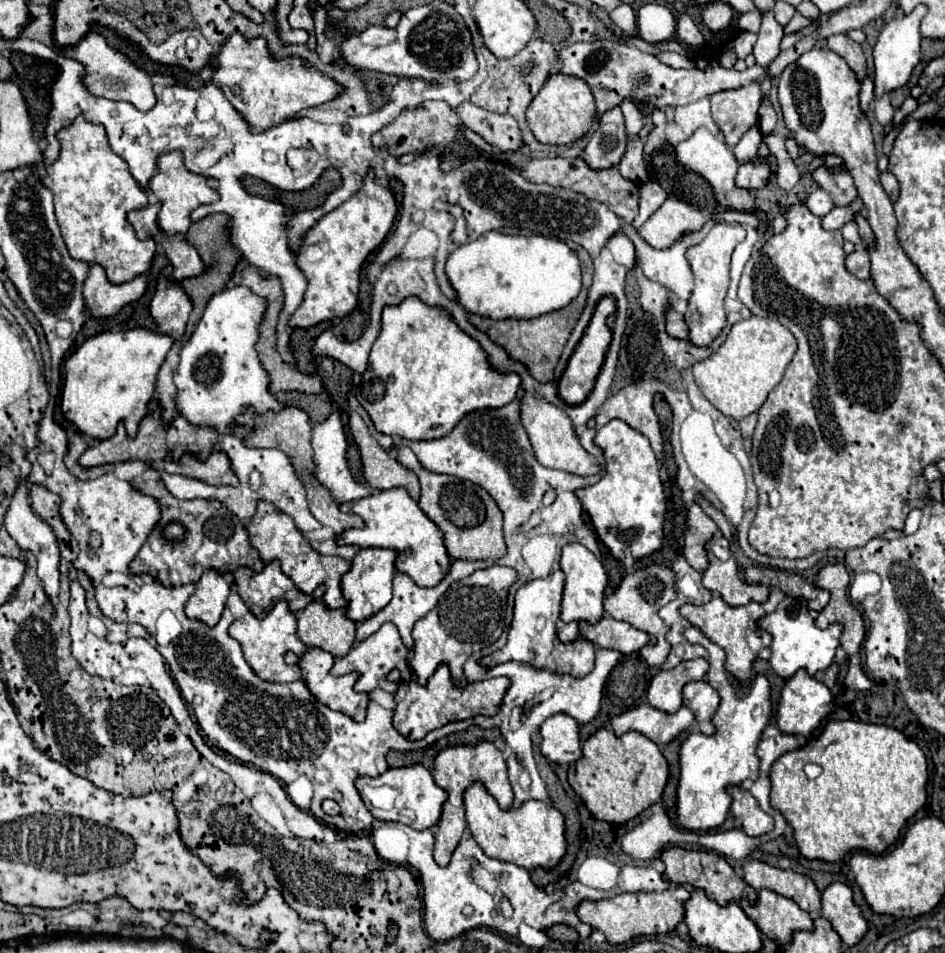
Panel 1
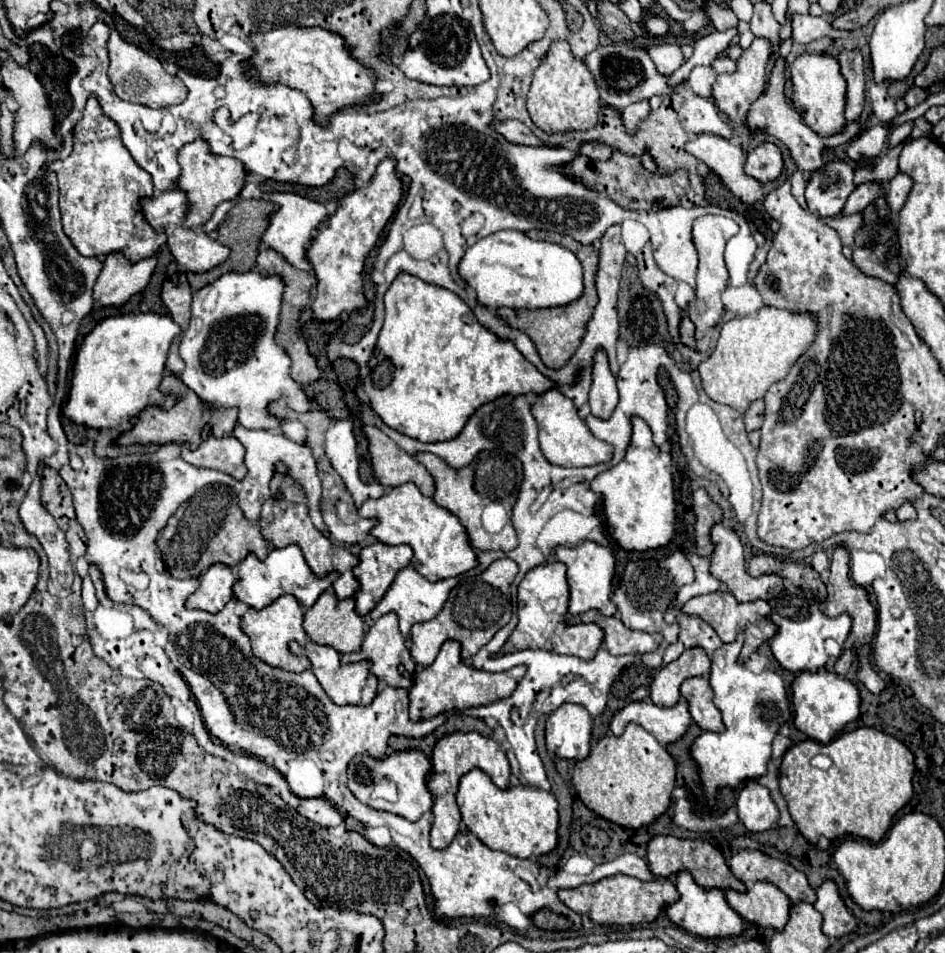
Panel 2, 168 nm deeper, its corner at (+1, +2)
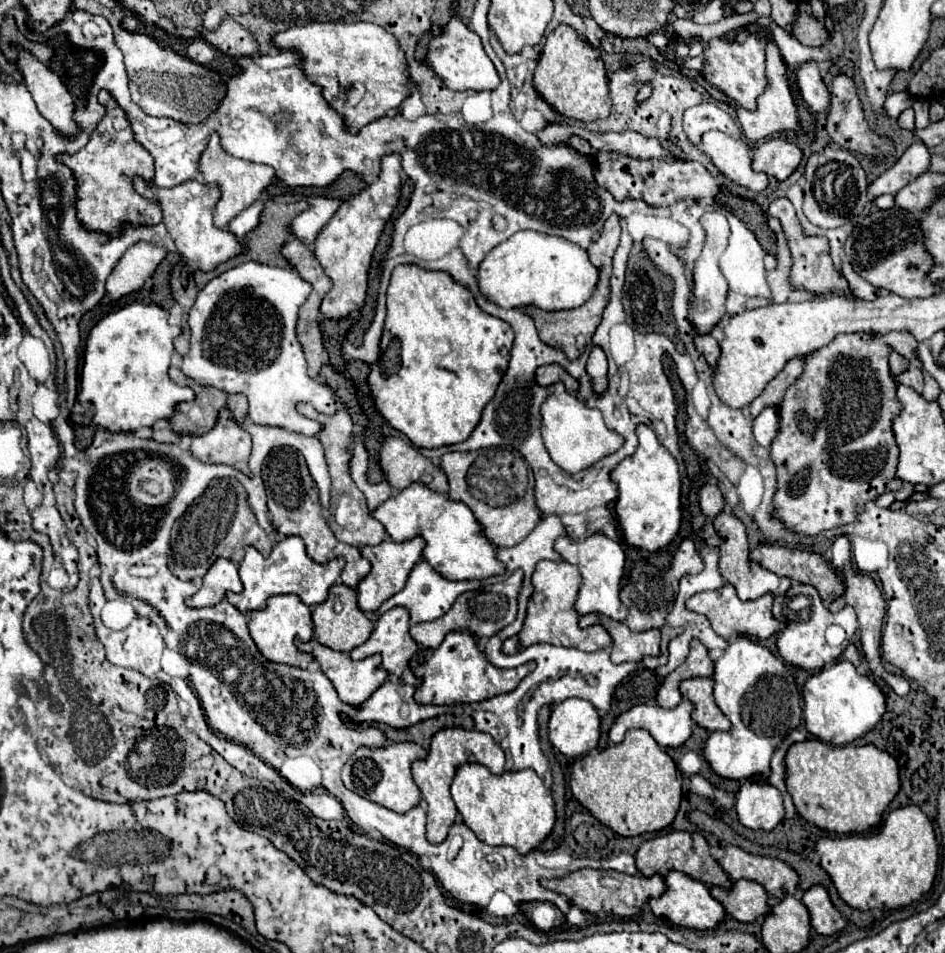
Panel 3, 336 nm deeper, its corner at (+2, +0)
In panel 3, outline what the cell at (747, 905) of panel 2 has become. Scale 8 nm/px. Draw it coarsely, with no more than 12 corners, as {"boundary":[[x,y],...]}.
{"boundary":[[735,881],[711,895],[737,921],[753,923],[771,913],[757,881]]}

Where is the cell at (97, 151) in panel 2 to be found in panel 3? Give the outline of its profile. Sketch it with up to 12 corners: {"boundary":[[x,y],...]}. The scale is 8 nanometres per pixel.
{"boundary":[[123,109],[105,117],[89,143],[57,155],[75,177],[77,221],[121,237],[161,223],[133,179],[153,183],[153,159]]}

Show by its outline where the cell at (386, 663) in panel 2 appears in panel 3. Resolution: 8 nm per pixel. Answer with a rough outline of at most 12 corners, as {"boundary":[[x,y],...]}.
{"boundary":[[393,607],[371,637],[351,651],[359,661],[379,653],[381,667],[401,683],[419,685],[409,659],[421,651],[409,615]]}

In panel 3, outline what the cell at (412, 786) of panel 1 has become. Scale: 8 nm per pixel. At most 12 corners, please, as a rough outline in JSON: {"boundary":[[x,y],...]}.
{"boundary":[[417,743],[359,747],[341,779],[403,815],[421,801],[411,763]]}

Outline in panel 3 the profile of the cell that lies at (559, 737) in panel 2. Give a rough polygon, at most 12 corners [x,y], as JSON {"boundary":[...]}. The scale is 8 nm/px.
{"boundary":[[565,699],[549,741],[567,757],[599,741],[599,715],[585,699]]}

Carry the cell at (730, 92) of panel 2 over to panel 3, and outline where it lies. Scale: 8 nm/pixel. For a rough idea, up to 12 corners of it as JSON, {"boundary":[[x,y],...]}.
{"boundary":[[711,39],[703,77],[743,109],[765,89],[765,43]]}

